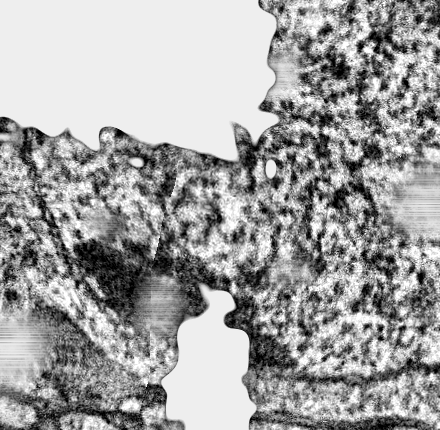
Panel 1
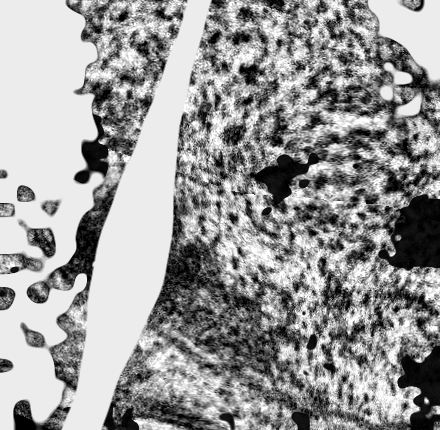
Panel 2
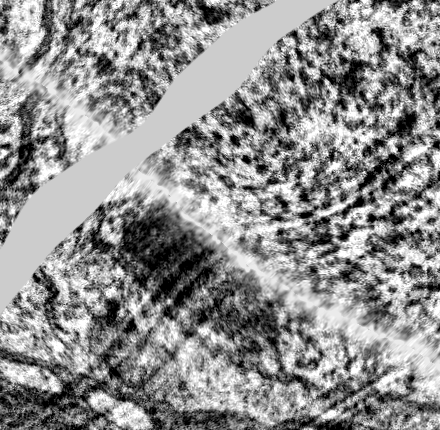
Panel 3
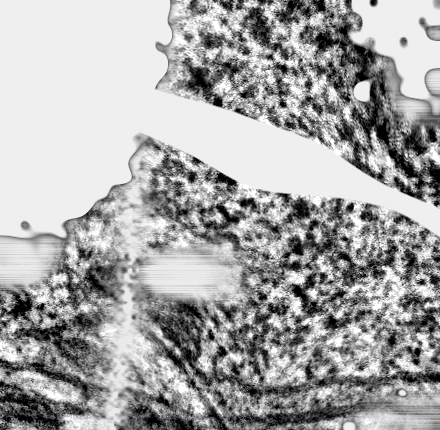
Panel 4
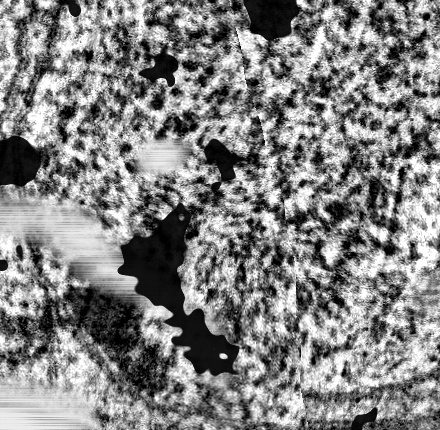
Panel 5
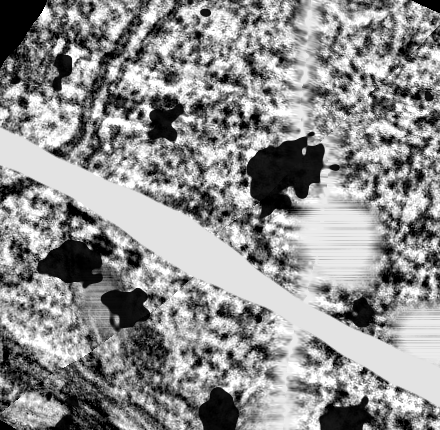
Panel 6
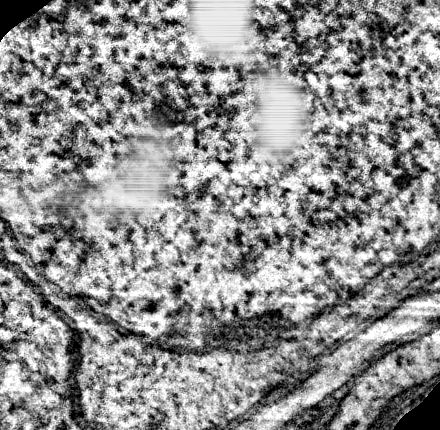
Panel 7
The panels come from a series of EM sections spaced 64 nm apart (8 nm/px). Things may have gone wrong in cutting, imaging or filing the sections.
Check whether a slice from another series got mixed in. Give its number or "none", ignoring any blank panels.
none

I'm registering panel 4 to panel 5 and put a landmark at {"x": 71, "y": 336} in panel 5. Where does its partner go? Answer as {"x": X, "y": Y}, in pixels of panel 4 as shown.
{"x": 98, "y": 312}

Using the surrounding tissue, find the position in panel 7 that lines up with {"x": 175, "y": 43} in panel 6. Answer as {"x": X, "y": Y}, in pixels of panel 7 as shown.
{"x": 10, "y": 189}

